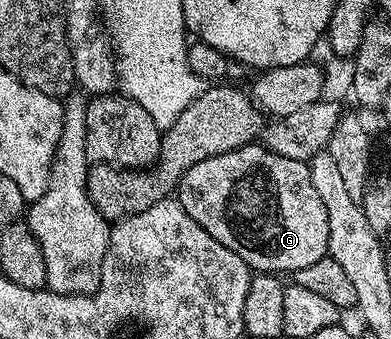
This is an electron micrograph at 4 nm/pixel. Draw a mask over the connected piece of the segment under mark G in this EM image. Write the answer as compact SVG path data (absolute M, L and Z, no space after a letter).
M249 143L228 153L220 153L192 165L178 182L176 198L184 213L203 227L220 245L232 249L236 257L248 264L254 273L293 273L313 265L328 255L328 209L312 185L309 162L280 157L264 145Z

